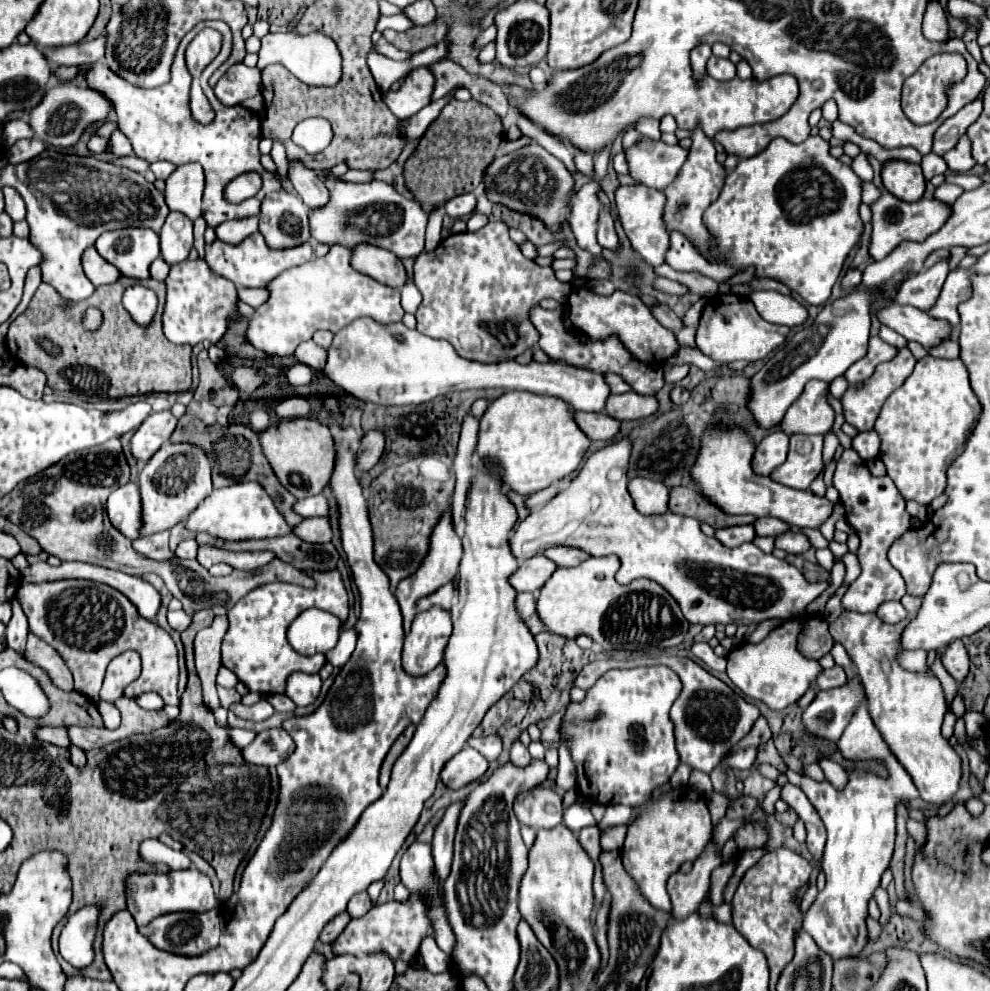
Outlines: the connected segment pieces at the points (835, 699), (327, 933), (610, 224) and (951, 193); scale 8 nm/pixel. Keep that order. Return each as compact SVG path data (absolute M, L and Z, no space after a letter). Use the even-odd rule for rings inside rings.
M848 681L844 687L818 691L814 701L804 709L802 723L806 731L814 733L816 737L838 741L842 731L852 719L856 707L864 701L864 691L860 681Z
M340 913L340 917L334 917L334 921L330 921L326 927L324 927L324 933L320 935L320 941L322 943L332 943L336 941L336 937L344 931L344 925L348 925L350 921L350 915L348 913Z
M608 209L602 211L598 219L598 243L606 249L616 249L618 247L618 235L614 231L614 219L610 217Z
M942 183L942 185L936 187L936 191L934 191L934 199L942 201L942 203L946 203L946 205L952 205L962 193L964 193L962 187L950 185L950 183Z

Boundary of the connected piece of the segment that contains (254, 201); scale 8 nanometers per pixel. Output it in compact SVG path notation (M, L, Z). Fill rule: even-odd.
M202 21L202 23L198 23L192 31L188 31L184 35L184 39L182 39L182 43L176 51L176 57L174 57L172 79L170 79L170 83L166 83L162 87L156 87L156 89L134 87L128 81L124 81L122 77L118 77L116 73L112 73L112 69L108 69L106 63L90 65L90 69L86 73L86 83L92 89L100 89L100 93L104 93L112 101L114 111L118 115L118 129L130 139L136 157L140 157L148 163L170 161L174 165L198 161L204 167L206 189L204 189L204 197L202 197L202 217L206 219L206 223L210 227L216 227L216 225L220 225L224 221L230 221L230 219L242 219L242 217L258 215L264 195L268 195L272 191L280 191L282 185L280 185L280 179L274 173L266 171L260 165L260 151L258 151L258 143L262 139L260 117L254 111L246 109L246 107L238 107L238 105L224 107L214 97L214 91L206 81L206 73L214 73L214 61L204 69L204 73L200 77L200 85L202 85L204 95L208 97L216 117L210 125L200 125L190 113L192 75L186 67L184 51L188 47L188 43L206 27L214 27L224 35L222 45L232 45L232 31L228 29L226 23L222 23L222 21ZM248 171L260 173L262 189L252 199L246 199L238 205L228 203L224 199L224 187L228 185L228 179L234 179L234 177L238 177L242 173L248 173Z

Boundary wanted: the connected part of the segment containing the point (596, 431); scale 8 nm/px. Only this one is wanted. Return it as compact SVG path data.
M574 413L576 423L592 441L610 441L620 431L620 421L610 417L608 413Z

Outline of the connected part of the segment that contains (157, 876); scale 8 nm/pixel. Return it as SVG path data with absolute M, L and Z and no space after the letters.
M194 867L170 873L134 873L128 877L126 885L128 885L128 911L132 913L138 925L148 925L148 921L164 913L174 911L204 913L218 907L218 899L214 895L210 879Z

